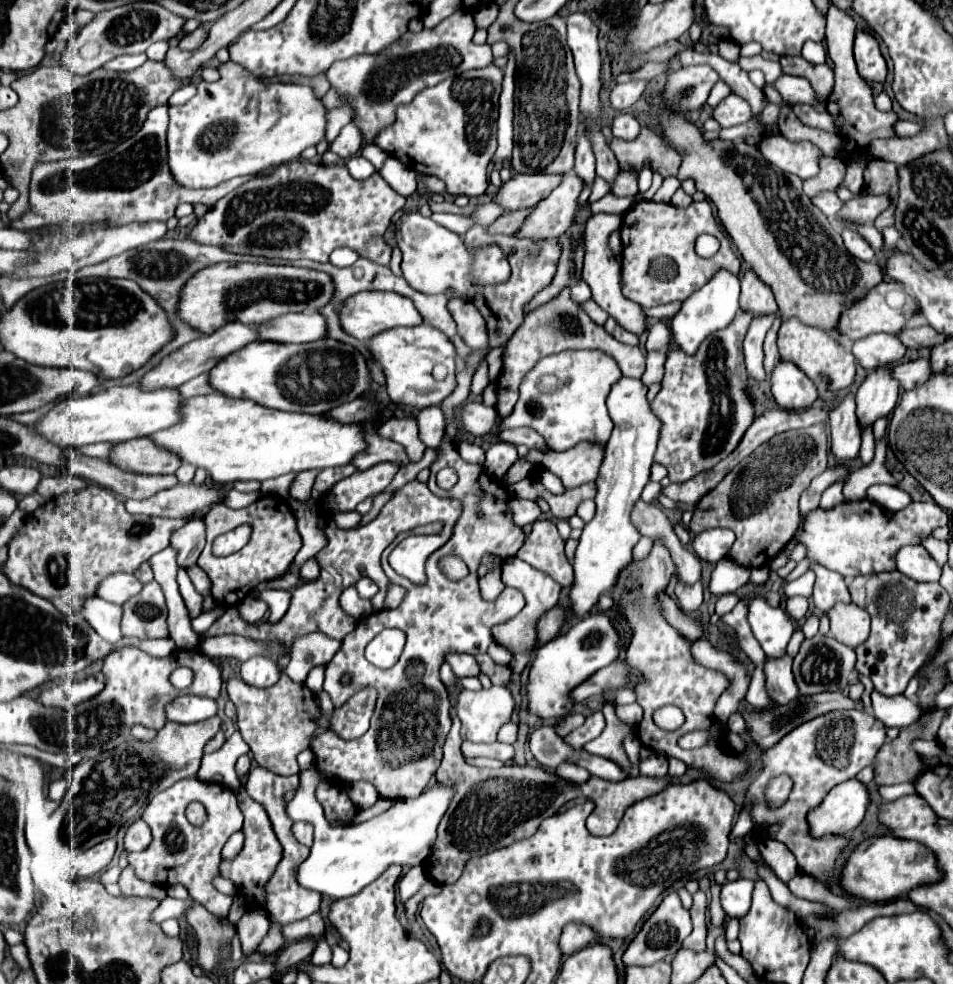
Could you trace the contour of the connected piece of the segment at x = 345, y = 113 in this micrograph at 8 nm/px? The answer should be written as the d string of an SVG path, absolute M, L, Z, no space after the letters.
M347 107L327 109L327 125L325 125L327 133L325 133L325 141L331 143L339 135L341 127L349 123L349 119L351 119L351 109L347 109Z

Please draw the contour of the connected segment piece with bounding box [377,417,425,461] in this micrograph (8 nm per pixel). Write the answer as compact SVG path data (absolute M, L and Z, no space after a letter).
M401 417L401 419L385 419L379 429L377 429L383 437L389 437L397 443L401 443L405 447L407 457L419 461L425 453L425 445L419 441L419 431L415 425L413 417Z

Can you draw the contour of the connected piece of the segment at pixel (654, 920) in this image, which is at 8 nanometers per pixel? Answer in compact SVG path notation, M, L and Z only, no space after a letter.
M675 891L667 893L661 901L661 905L649 915L649 919L643 923L643 927L639 929L639 933L633 937L633 941L629 943L627 951L623 953L623 963L625 965L653 965L661 959L665 959L667 955L673 955L681 949L683 939L691 933L691 917L689 911L681 905L681 899Z

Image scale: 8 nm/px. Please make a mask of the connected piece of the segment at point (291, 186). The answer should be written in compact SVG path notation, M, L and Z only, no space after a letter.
M295 159L279 165L269 177L259 177L241 185L241 189L231 191L215 203L189 233L189 239L199 245L219 245L231 253L243 255L263 255L281 259L313 259L327 263L329 255L337 247L351 247L377 265L389 265L391 247L385 243L383 235L393 219L393 215L405 205L405 197L391 189L391 185L375 171L367 179L355 179L343 163L319 165L307 159Z

